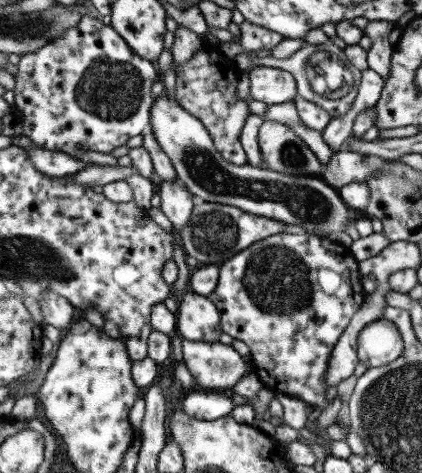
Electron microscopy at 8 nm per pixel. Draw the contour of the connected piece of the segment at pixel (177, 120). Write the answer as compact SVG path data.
M165 94L153 100L147 128L169 158L181 185L195 200L237 207L252 215L275 219L285 226L302 227L309 235L315 235L313 231L320 234L344 232L348 217L356 217L353 210L340 199L337 190L318 176L284 175L267 168L252 167L248 163L236 167L225 162L203 124Z

